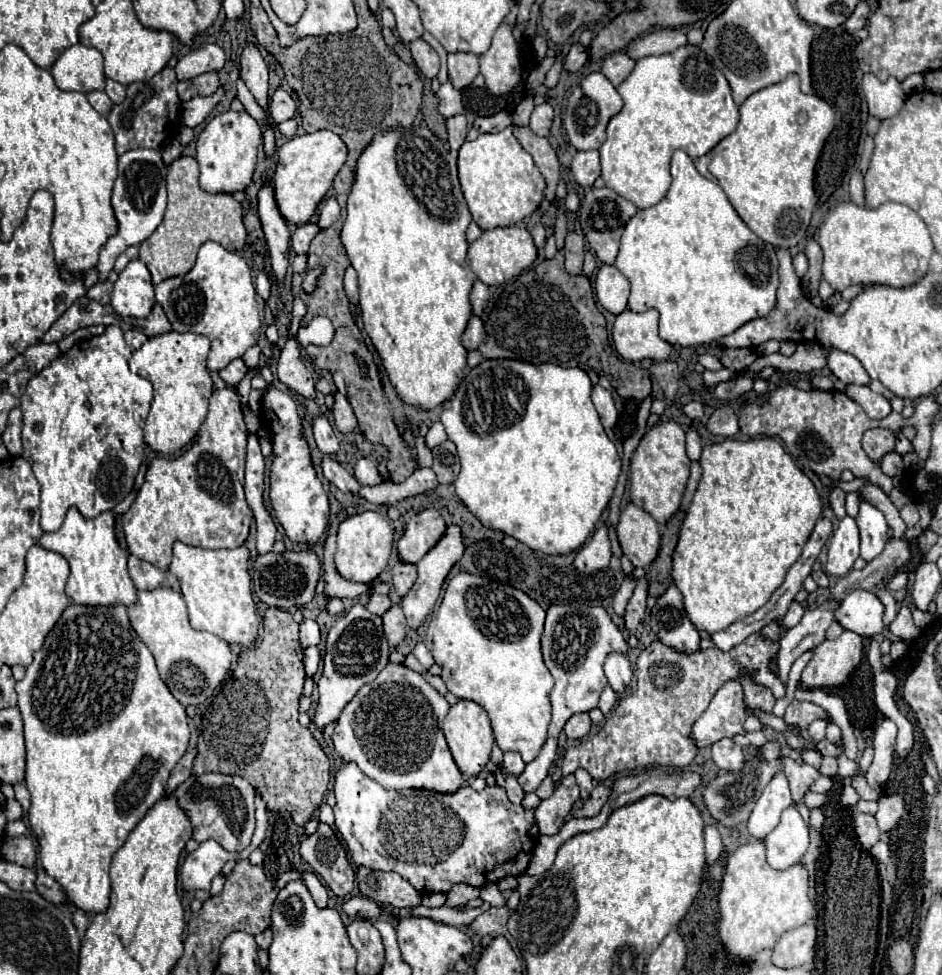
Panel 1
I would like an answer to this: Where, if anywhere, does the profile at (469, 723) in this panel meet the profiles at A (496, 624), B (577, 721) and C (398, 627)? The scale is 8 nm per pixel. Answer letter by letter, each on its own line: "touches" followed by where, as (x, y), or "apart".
A: touches (486, 714)
B: apart
C: apart

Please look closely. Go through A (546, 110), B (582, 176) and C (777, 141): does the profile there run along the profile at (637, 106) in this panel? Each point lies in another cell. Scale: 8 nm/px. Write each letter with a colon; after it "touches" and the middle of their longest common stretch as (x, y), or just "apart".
A: apart
B: touches (599, 162)
C: touches (724, 137)

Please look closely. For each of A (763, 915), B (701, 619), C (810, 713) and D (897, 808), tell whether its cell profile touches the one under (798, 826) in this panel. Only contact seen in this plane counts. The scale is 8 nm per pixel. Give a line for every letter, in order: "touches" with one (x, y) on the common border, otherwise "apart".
A: touches (771, 866)
B: apart
C: apart
D: apart

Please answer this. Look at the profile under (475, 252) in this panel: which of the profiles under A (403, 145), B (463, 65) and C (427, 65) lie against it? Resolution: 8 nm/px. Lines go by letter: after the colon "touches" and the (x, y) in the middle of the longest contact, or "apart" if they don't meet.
A: touches (468, 263)
B: apart
C: apart

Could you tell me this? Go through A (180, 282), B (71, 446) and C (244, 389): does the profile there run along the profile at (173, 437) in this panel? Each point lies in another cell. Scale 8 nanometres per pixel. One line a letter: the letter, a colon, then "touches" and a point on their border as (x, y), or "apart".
A: touches (204, 336)
B: touches (151, 400)
C: apart

